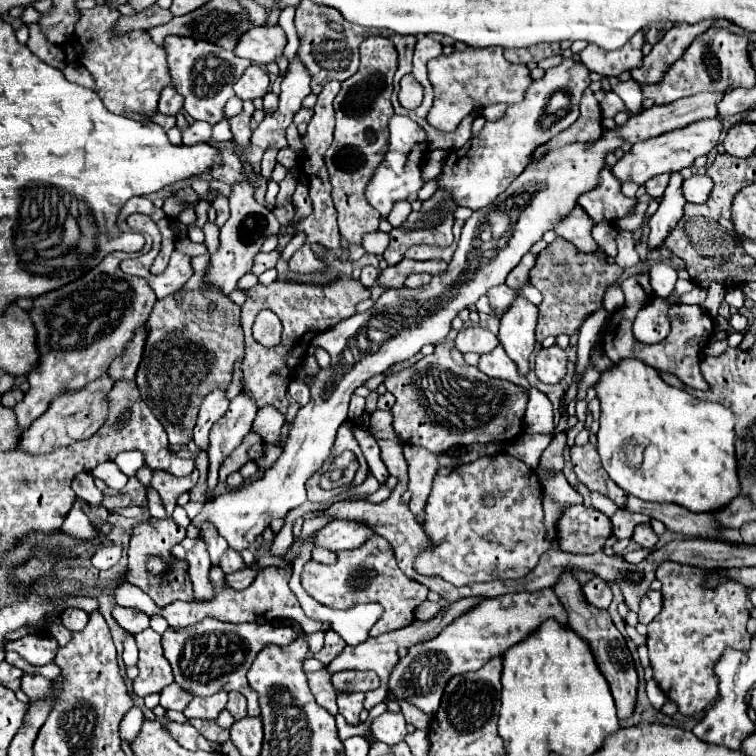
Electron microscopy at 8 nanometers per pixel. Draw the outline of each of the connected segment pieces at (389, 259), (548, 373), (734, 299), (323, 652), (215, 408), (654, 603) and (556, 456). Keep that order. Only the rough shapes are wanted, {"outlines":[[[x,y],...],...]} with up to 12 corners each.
{"outlines":[[[436,191],[390,231],[388,265],[412,245],[448,247],[456,203]],[[552,345],[536,355],[536,377],[558,383],[566,373],[566,353]],[[728,287],[724,301],[740,309],[744,293],[740,287]],[[335,631],[325,633],[324,647],[314,653],[320,663],[328,663],[346,645]],[[216,387],[200,405],[194,443],[208,449],[210,427],[226,413],[230,401]],[[648,591],[638,621],[650,623],[662,609],[661,591]],[[558,433],[546,447],[540,467],[562,471],[566,433]]]}

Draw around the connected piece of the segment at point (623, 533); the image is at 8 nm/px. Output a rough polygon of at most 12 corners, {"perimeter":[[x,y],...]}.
{"perimeter":[[618,509],[612,517],[618,539],[632,537],[640,523],[650,523],[642,513]]}

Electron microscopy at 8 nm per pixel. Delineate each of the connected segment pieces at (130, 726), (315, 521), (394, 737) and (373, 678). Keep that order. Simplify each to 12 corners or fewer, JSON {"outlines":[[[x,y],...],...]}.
{"outlines":[[[138,707],[124,715],[120,737],[132,743],[144,723]],[[325,517],[308,519],[302,527],[302,535],[321,529],[330,522]],[[382,713],[370,723],[374,739],[396,745],[406,737],[402,713]],[[340,671],[332,685],[344,693],[366,693],[380,687],[372,671]]]}

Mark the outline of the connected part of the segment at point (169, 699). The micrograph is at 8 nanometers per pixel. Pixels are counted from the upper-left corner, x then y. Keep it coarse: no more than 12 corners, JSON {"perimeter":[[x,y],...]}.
{"perimeter":[[168,685],[160,693],[164,709],[184,711],[192,695],[178,687]]}

